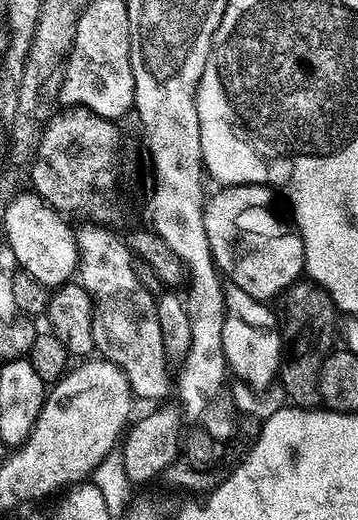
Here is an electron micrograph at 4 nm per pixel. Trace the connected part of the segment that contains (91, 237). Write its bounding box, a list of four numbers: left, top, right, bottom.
[76,224,168,400]

